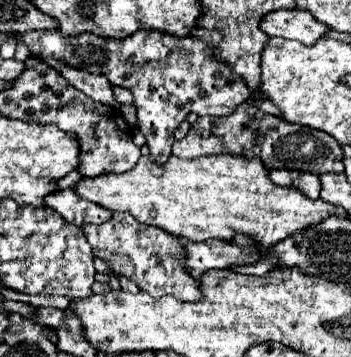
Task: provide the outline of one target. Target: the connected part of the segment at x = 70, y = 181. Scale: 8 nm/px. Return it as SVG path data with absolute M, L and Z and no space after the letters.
M73 170L72 172L68 173L64 178L56 182L56 188L58 191L60 191L67 187L72 187L81 178L83 178L83 175L79 173L77 170Z

